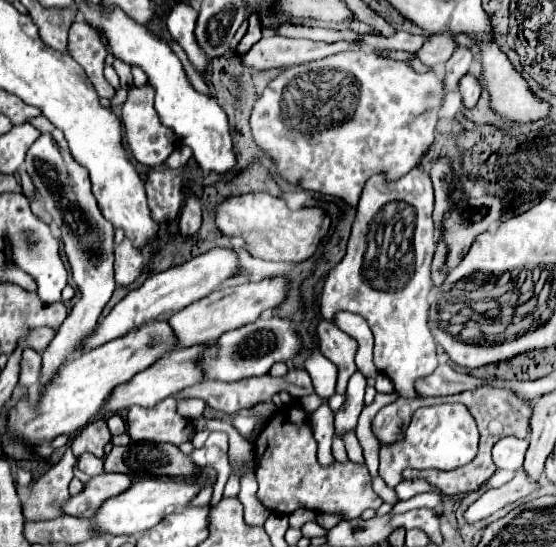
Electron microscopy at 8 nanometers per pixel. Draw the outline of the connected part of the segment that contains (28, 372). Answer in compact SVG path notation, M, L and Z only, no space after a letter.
M27 347L23 351L23 365L21 365L21 375L19 375L19 383L23 387L33 389L39 383L39 375L41 375L41 355Z

